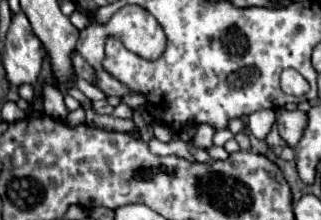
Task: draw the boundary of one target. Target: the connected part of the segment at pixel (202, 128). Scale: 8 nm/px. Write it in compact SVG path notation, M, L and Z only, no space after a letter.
M199 125L197 133L193 135L191 143L199 149L211 149L213 141L211 141L211 125Z

